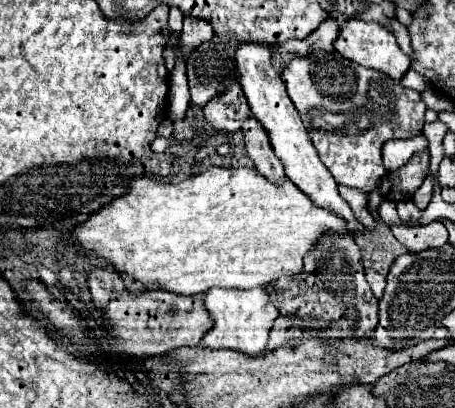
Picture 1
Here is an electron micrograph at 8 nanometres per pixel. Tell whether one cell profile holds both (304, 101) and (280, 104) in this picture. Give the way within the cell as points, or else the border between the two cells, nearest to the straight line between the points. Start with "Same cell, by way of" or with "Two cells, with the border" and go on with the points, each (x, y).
Two cells, with the border (280, 74), (287, 93), (293, 105), (297, 108), (301, 121), (323, 165), (329, 169), (333, 176)

